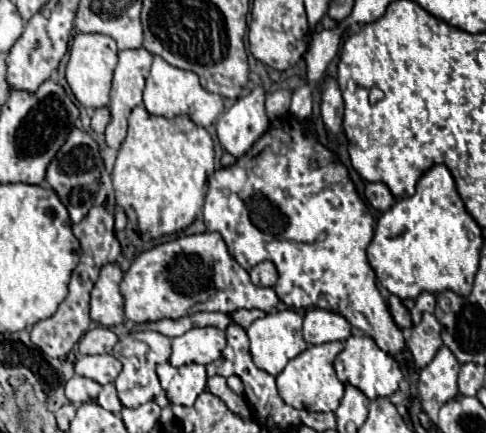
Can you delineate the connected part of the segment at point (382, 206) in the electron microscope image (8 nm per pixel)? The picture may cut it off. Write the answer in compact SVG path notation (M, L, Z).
M368 183L364 195L370 201L370 205L378 211L386 211L390 209L390 205L394 205L394 197L384 183Z

